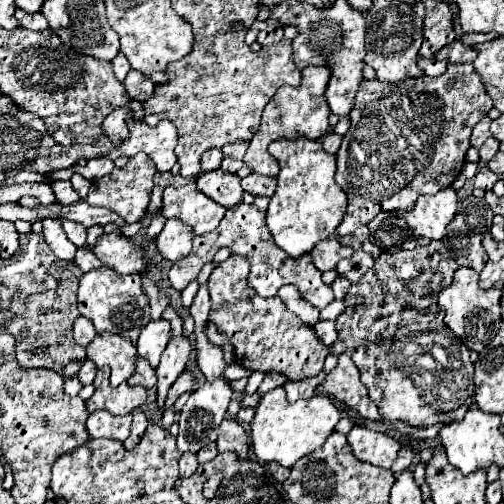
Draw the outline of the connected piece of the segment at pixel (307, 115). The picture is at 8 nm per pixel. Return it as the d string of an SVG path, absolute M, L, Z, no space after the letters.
M309 66L303 72L303 80L297 88L291 86L281 86L277 94L271 98L271 102L265 106L263 116L261 116L261 126L255 132L255 136L249 142L247 154L243 158L245 166L249 166L257 174L276 177L280 171L277 160L267 152L267 146L277 140L277 138L295 138L295 136L305 136L309 140L321 138L329 130L329 106L325 102L325 86L329 78L329 68L325 66Z

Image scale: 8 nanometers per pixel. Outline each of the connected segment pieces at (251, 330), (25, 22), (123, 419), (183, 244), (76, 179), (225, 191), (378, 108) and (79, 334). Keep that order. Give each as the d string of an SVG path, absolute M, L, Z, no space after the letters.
M229 256L211 272L207 282L211 298L209 322L213 322L217 330L229 338L235 360L249 370L275 370L293 382L319 374L323 370L327 346L317 340L315 332L307 324L287 312L279 296L261 298L255 290L251 290L247 286L247 274L249 262L241 256Z
M15 10L15 18L19 20L19 26L23 28L29 28L29 30L43 30L47 28L47 20L39 14L39 12L33 12L33 14L27 14L23 10Z
M93 412L87 418L87 432L91 438L109 438L109 440L125 440L129 436L131 418L129 416L113 416L109 412Z
M173 218L165 222L161 234L155 238L155 244L163 258L177 262L179 258L185 258L189 254L191 240L193 240L193 234L189 232L189 228L185 228L183 222L177 222Z
M74 173L70 181L73 188L77 191L81 199L85 199L91 186L91 182L85 179L79 173Z
M213 170L213 172L205 172L199 176L197 180L197 190L201 190L205 196L209 196L211 200L215 200L221 206L235 206L241 202L241 184L239 178L235 174Z
M449 64L447 72L437 78L419 76L405 78L401 82L381 82L379 78L363 78L355 96L355 106L349 114L351 128L343 136L341 148L335 154L335 180L349 198L349 206L343 216L343 222L337 226L337 234L351 234L357 226L367 224L381 210L411 210L417 196L437 194L439 190L451 186L465 164L469 136L475 124L491 108L493 102L487 96L487 90L471 64Z
M79 316L73 324L73 338L79 346L87 346L93 338L95 338L95 330L93 330L93 324L85 318L85 316Z

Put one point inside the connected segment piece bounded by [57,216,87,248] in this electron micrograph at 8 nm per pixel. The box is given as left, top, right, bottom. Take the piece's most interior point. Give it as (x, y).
(76, 232)

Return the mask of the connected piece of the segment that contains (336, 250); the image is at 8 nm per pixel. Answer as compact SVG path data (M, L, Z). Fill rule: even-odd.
M327 238L325 242L319 242L311 252L311 260L315 264L317 270L321 272L327 272L327 270L333 270L335 264L341 260L341 258L351 258L353 256L353 248L351 246L341 246L337 242L337 238Z

